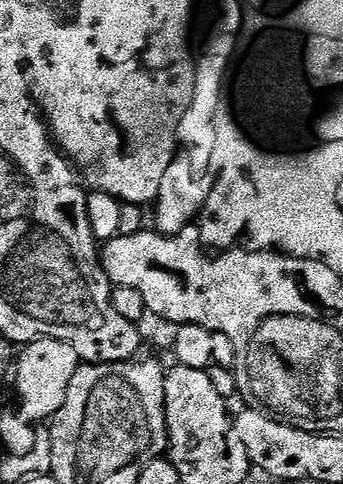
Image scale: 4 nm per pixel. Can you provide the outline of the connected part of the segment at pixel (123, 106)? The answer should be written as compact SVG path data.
M75 45L72 57L52 55L52 63L44 63L40 71L29 74L28 85L40 115L50 128L51 138L79 168L89 188L110 194L124 205L155 204L160 197L162 177L166 177L166 169L170 169L178 151L178 132L172 128L172 115L168 115L172 108L167 105L166 94L156 100L153 98L144 71L136 71L136 67L128 67L128 71L108 71L108 67L100 67L100 59L96 59L92 47L80 49Z

